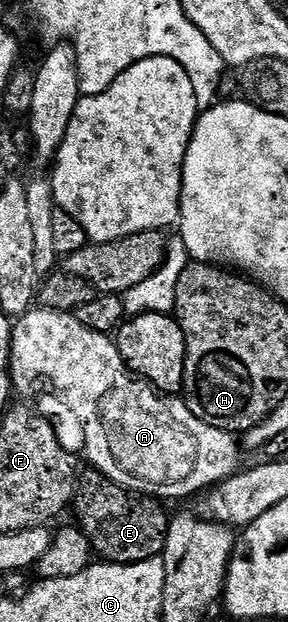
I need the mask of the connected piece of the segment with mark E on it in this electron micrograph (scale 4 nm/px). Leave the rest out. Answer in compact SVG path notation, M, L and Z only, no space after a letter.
M107 478L101 479L101 481L97 488L88 488L85 492L83 489L74 501L74 512L76 508L77 514L80 515L78 527L88 536L89 542L92 543L93 553L101 561L109 564L137 564L143 560L160 556L168 537L170 523L170 516L164 513L165 505L155 498L141 498Z

